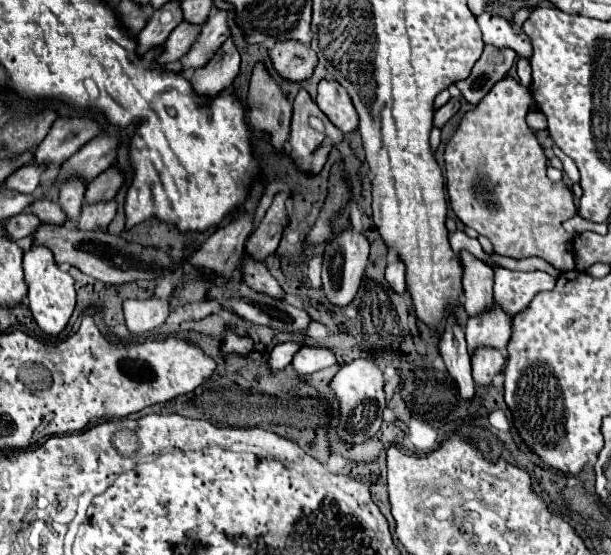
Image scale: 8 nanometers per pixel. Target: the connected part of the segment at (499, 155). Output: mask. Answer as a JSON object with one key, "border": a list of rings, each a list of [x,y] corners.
{"border":[[[506,75],[476,105],[476,109],[472,109],[472,113],[464,115],[458,131],[448,141],[444,153],[450,205],[464,225],[476,229],[480,235],[492,241],[494,253],[514,259],[542,257],[548,263],[552,263],[560,273],[566,273],[574,269],[574,255],[572,255],[572,237],[562,229],[562,221],[574,217],[576,207],[572,201],[570,187],[564,181],[552,183],[546,177],[546,155],[540,143],[536,141],[536,135],[524,121],[530,103],[532,95],[528,87],[514,81],[514,77]]]}

